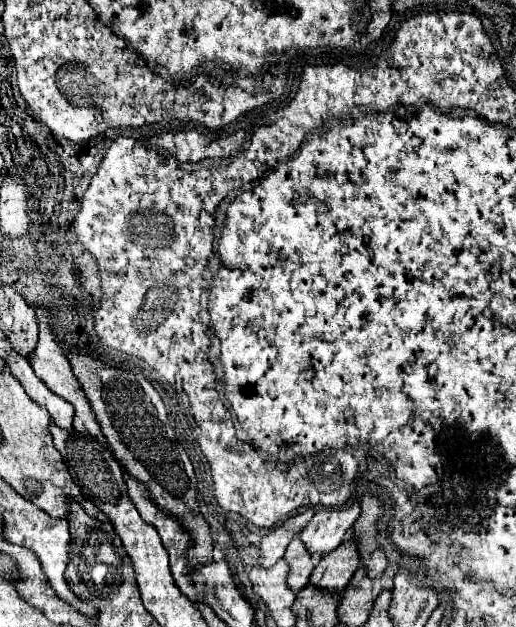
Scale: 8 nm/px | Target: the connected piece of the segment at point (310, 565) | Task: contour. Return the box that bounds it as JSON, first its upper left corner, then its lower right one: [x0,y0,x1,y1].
[283,536,317,592]

